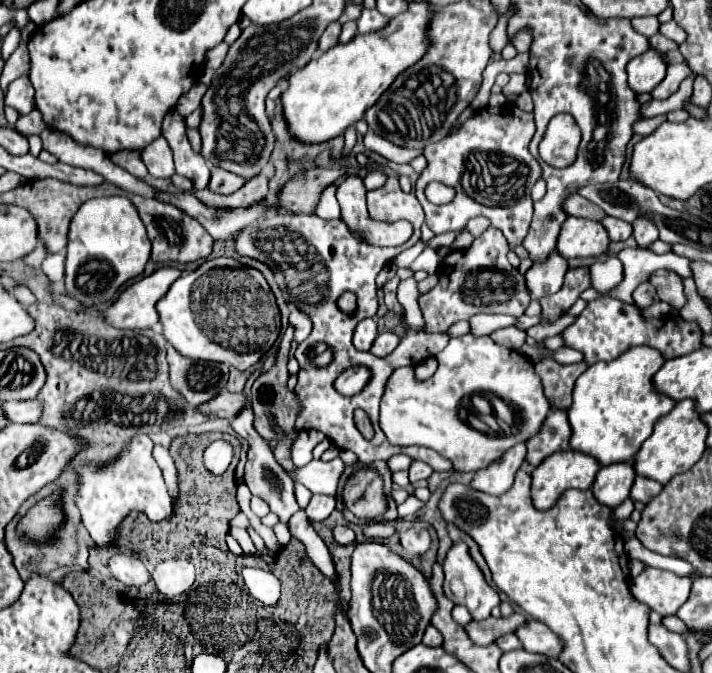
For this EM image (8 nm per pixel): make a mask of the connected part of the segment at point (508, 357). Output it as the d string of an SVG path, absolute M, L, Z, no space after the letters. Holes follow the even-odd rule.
M464 334L462 338L450 338L448 346L436 356L438 360L438 370L434 372L434 376L430 376L428 380L420 382L416 380L414 372L410 370L410 366L404 368L396 368L392 372L392 376L386 382L386 390L380 402L380 430L384 432L384 436L388 438L390 444L398 444L398 446L426 446L436 450L438 454L442 454L444 458L454 462L454 470L460 472L476 472L484 466L488 466L492 460L500 458L506 448L518 444L518 442L526 442L530 436L534 436L538 432L538 426L542 426L548 410L550 410L550 402L542 392L542 384L540 378L534 374L534 364L524 358L522 354L508 350L496 342L492 342L488 336L474 336L474 334ZM476 392L492 392L496 394L500 400L504 400L506 404L514 406L516 412L520 412L520 426L514 434L508 436L488 436L484 432L478 432L474 428L470 428L468 424L464 424L458 416L460 410L460 400L468 398Z

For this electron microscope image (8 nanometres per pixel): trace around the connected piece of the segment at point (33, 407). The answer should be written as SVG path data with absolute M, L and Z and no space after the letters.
M38 398L8 402L6 412L8 412L10 422L20 422L20 424L24 424L24 422L40 422L42 402L38 402Z

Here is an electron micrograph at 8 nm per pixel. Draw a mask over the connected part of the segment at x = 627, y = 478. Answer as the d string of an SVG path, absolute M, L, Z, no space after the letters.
M622 462L622 464L612 464L606 468L602 466L592 484L592 494L600 504L616 508L628 498L634 476L636 472L632 464Z

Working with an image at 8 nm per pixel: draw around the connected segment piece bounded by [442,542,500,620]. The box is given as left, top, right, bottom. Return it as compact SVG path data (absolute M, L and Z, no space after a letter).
M462 542L454 544L450 548L446 560L444 560L444 584L442 584L442 588L444 588L446 598L452 600L456 606L466 606L474 620L486 620L490 616L490 610L494 606L498 606L498 602L500 602L498 592L484 582L484 576L482 576L480 568L472 562L472 558L468 554L468 548Z

